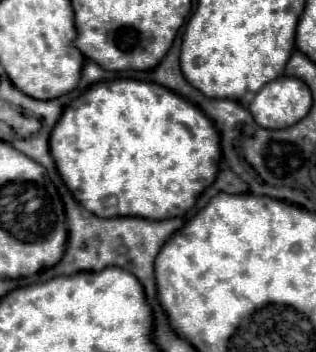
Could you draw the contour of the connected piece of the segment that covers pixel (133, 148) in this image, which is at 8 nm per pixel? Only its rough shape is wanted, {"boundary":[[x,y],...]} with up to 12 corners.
{"boundary":[[157,83],[91,85],[51,155],[97,217],[171,219],[219,131]]}

